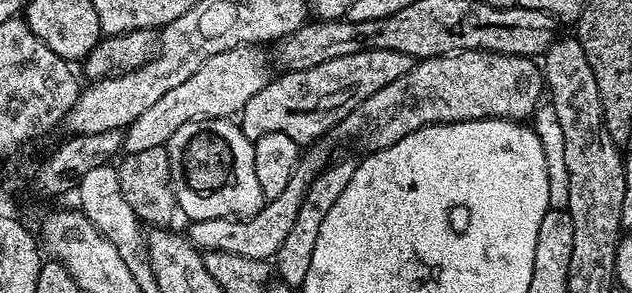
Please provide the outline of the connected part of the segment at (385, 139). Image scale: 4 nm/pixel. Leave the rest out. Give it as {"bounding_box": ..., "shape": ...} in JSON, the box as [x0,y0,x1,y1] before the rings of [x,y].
{"bounding_box":[187,51,546,260],"shape":[[[455,51],[451,55],[414,62],[413,68],[403,73],[403,77],[391,81],[391,85],[383,85],[379,93],[371,93],[367,101],[334,125],[328,135],[308,144],[283,193],[264,203],[259,213],[248,219],[234,217],[190,222],[187,238],[194,247],[205,251],[226,251],[252,259],[272,260],[295,225],[295,213],[299,213],[299,205],[303,205],[311,181],[329,166],[329,154],[336,143],[350,143],[368,153],[387,149],[387,145],[395,145],[395,141],[407,137],[407,133],[415,133],[415,129],[430,127],[432,123],[462,123],[468,119],[528,120],[542,102],[546,90],[542,68],[533,63],[536,62],[528,55],[500,55],[494,51]]]}

